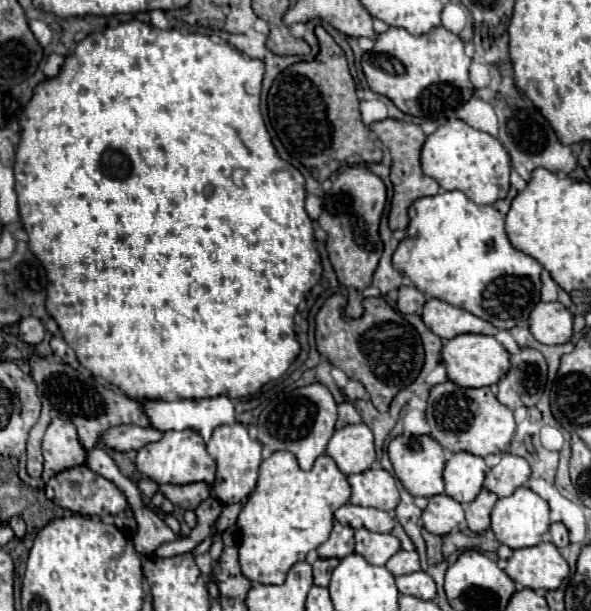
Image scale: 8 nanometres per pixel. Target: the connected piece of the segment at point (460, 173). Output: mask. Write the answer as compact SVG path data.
M454 118L426 138L422 148L422 170L444 190L460 190L476 204L494 204L508 194L512 166L510 156L498 138Z

